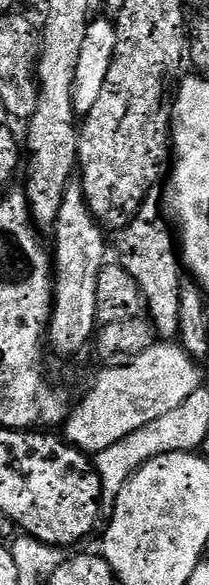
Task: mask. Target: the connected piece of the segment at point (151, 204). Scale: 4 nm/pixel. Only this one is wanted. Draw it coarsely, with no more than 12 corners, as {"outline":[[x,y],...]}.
{"outline":[[160,192],[121,230],[116,260],[161,339],[180,334],[183,265]]}

